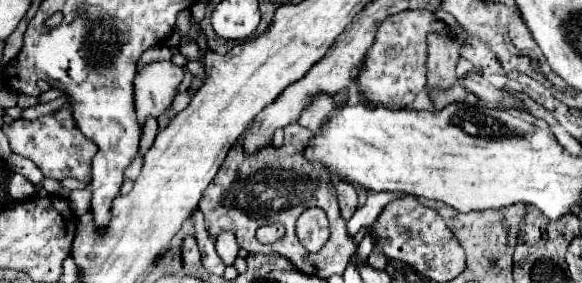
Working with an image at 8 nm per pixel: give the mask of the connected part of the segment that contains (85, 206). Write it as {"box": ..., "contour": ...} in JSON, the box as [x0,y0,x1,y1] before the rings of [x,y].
{"box":[68,187,91,217],"contour":[[[89,187],[71,191],[68,201],[71,203],[71,209],[73,209],[75,216],[81,217],[81,215],[89,211],[89,203],[91,203],[91,191],[89,191]]]}

